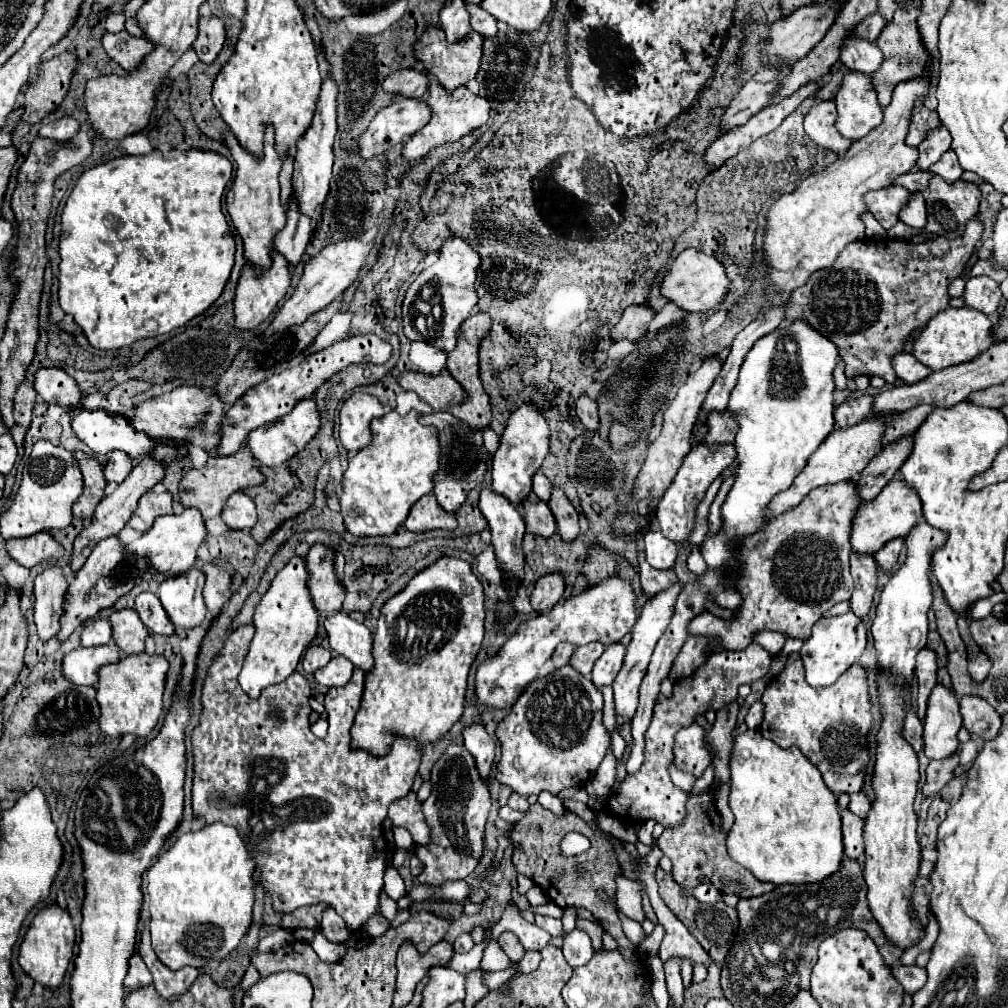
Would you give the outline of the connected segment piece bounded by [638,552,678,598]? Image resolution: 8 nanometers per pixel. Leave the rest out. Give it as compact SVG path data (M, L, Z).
M638 552L638 562L640 562L640 584L642 584L642 592L646 594L646 598L652 598L678 582L678 576L674 570L658 572L658 570L650 568L650 564L646 564L646 558L642 556L642 552Z

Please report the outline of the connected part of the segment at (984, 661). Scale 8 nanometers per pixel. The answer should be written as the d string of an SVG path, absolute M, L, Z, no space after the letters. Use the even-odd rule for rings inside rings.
M978 650L976 658L974 658L974 660L970 662L970 666L968 666L968 672L970 672L970 678L972 678L974 682L984 682L986 676L988 676L988 672L990 672L990 668L992 668L990 658Z

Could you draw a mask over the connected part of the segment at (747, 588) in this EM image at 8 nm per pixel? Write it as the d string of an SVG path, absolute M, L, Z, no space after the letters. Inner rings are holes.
M852 482L814 488L798 508L770 520L762 532L746 536L738 550L738 562L724 580L742 596L742 604L734 610L734 618L724 620L712 612L702 612L688 626L690 636L710 638L706 656L718 648L744 650L760 630L808 640L816 620L834 604L850 600L854 592L848 568L852 552L850 530L858 506L860 502Z

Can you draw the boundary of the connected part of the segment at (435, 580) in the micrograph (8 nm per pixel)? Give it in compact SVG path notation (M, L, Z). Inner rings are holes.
M440 558L416 574L410 584L392 596L378 618L374 632L374 668L366 672L362 704L350 730L350 748L360 748L372 756L386 756L394 736L416 740L418 748L440 740L462 716L466 678L484 638L484 594L482 584L470 564L458 558Z

